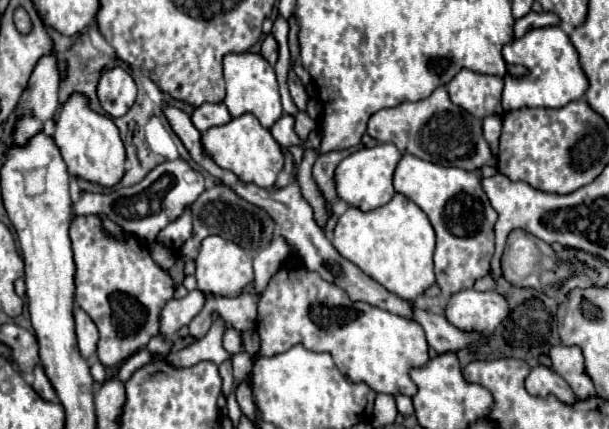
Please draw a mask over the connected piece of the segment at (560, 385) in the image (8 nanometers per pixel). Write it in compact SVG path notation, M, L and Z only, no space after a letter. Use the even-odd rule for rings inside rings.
M543 365L531 369L531 373L529 373L527 381L525 381L525 387L535 397L555 395L565 405L573 405L575 403L575 393L567 385L567 381L561 375L557 375L555 371L543 367Z

